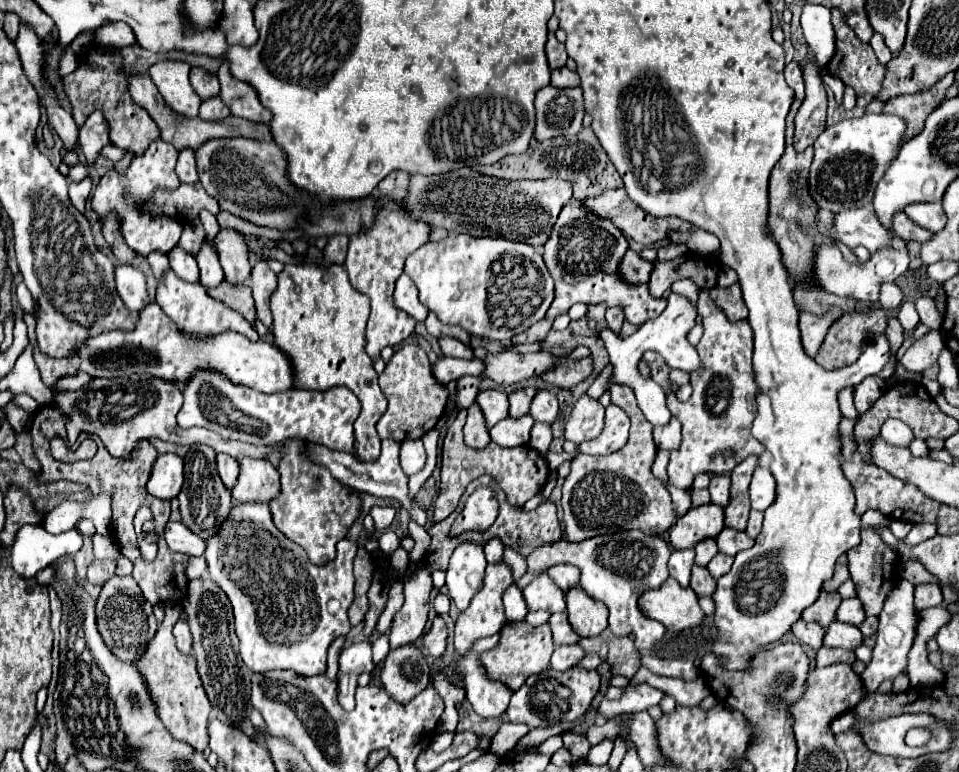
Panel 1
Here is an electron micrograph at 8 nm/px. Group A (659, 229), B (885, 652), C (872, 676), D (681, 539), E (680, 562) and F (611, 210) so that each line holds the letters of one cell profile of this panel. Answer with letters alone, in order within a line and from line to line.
A F
B C
D
E

